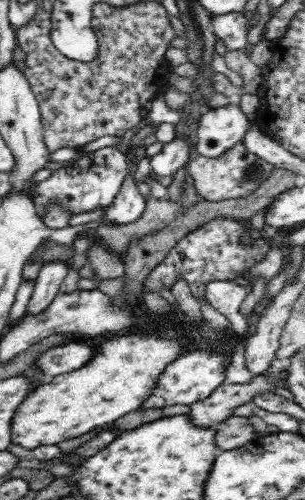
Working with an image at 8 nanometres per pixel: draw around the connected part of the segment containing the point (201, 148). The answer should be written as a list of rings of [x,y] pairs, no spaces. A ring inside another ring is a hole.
[[[236,105],[216,108],[206,113],[198,127],[196,151],[207,158],[217,158],[240,142],[246,130],[255,127]]]

